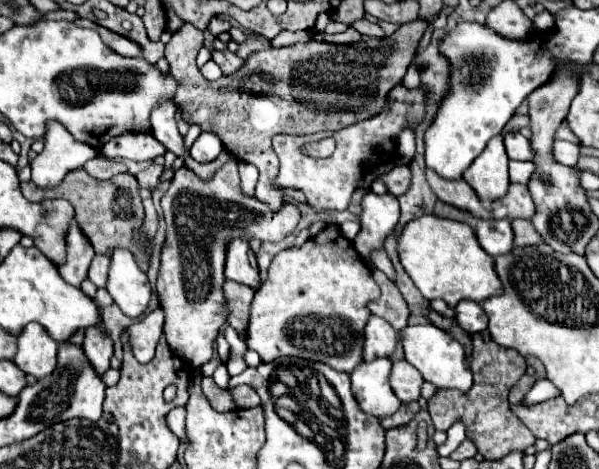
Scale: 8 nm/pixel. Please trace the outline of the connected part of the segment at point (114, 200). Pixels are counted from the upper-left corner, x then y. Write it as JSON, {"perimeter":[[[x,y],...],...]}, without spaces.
{"perimeter":[[[84,169],[70,171],[64,177],[64,183],[56,187],[56,191],[40,191],[38,187],[32,187],[30,183],[22,183],[22,193],[28,201],[40,203],[44,199],[68,199],[74,205],[76,211],[76,223],[80,231],[90,239],[94,251],[100,255],[110,257],[116,247],[124,247],[134,253],[134,259],[142,271],[148,269],[148,243],[140,243],[138,229],[144,219],[144,209],[138,193],[138,181],[130,173],[114,175],[108,181],[96,181],[92,179]]]}

